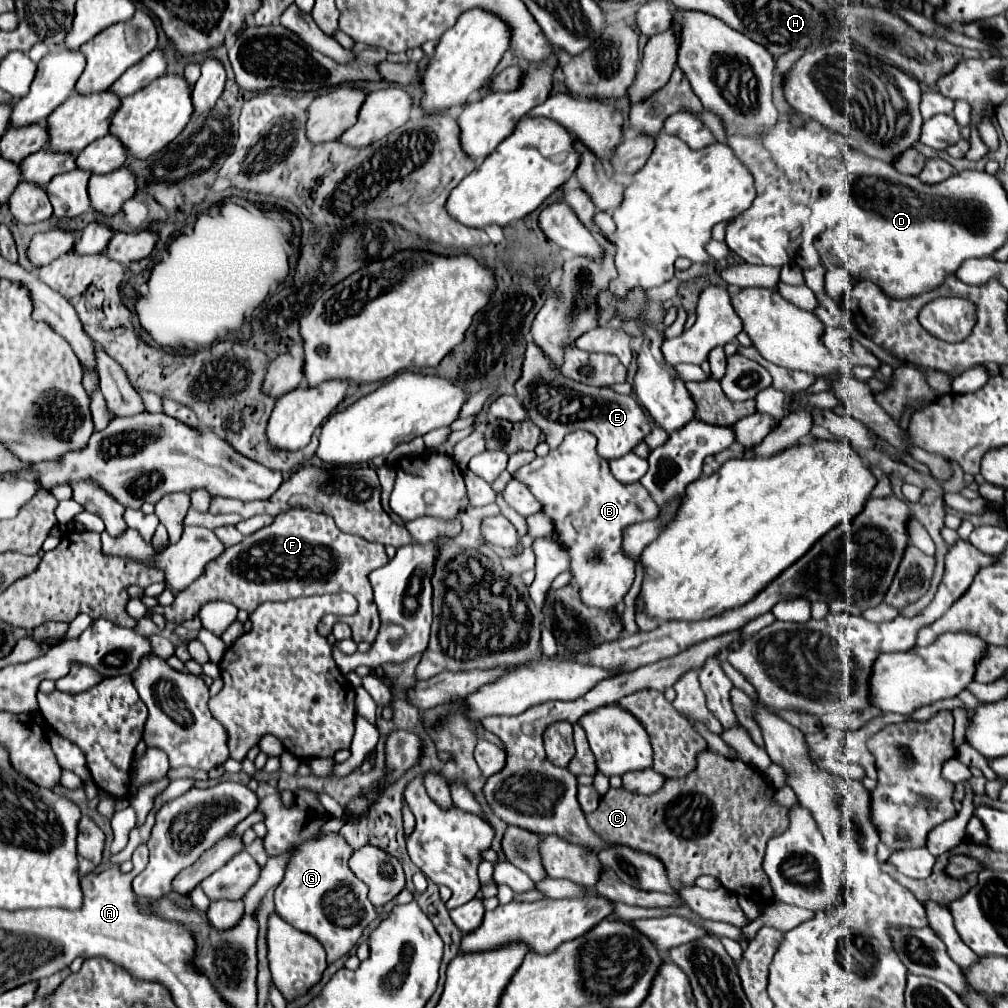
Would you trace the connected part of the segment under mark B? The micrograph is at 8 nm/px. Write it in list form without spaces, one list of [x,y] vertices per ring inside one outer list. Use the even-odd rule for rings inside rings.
[[[586,430],[570,432],[556,450],[520,468],[516,478],[532,490],[554,520],[552,536],[570,552],[570,570],[580,586],[582,602],[604,610],[618,606],[634,580],[634,562],[622,554],[622,530],[656,516],[656,504],[646,488],[640,482],[618,482],[608,462],[596,452],[594,434]]]

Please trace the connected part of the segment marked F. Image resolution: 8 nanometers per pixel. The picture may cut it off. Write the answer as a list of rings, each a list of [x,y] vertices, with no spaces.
[[[290,508],[274,518],[274,522],[250,536],[240,544],[226,548],[210,566],[206,566],[202,578],[182,590],[172,606],[156,606],[168,622],[182,624],[198,614],[200,606],[212,600],[232,602],[236,608],[252,614],[262,602],[292,600],[316,594],[348,592],[358,600],[358,612],[352,616],[324,616],[318,622],[318,632],[328,636],[334,622],[350,624],[356,642],[374,642],[378,634],[378,610],[372,598],[372,586],[368,574],[388,562],[384,546],[368,542],[360,536],[350,536],[334,524],[328,514],[312,512],[304,508]]]

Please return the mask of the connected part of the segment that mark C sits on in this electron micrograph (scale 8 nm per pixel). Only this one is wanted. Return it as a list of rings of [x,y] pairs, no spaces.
[[[704,750],[702,754],[698,754],[698,766],[692,774],[688,774],[686,778],[668,778],[664,788],[654,792],[652,796],[634,794],[624,788],[610,788],[602,796],[600,806],[592,814],[586,814],[586,820],[590,822],[590,828],[594,828],[596,834],[600,834],[600,838],[606,838],[608,842],[628,844],[658,856],[666,866],[668,882],[676,892],[682,886],[692,886],[696,878],[702,874],[714,876],[726,890],[738,894],[738,904],[751,922],[760,912],[758,905],[750,898],[774,898],[770,882],[762,872],[766,842],[782,834],[790,822],[788,810],[772,800],[774,790],[766,780],[762,794],[762,780],[764,776],[748,764]]]

